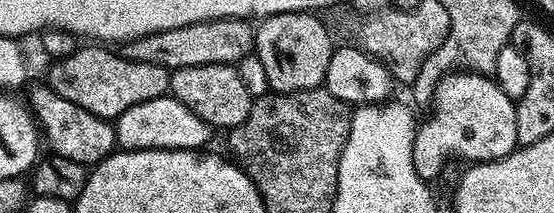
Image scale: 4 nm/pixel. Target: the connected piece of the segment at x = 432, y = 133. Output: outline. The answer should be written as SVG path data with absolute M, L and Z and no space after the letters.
M473 72L451 73L439 83L432 101L435 111L423 126L417 128L412 151L417 176L427 183L433 182L450 155L464 157L470 163L490 162L510 155L517 148L515 102L500 90L493 78Z

